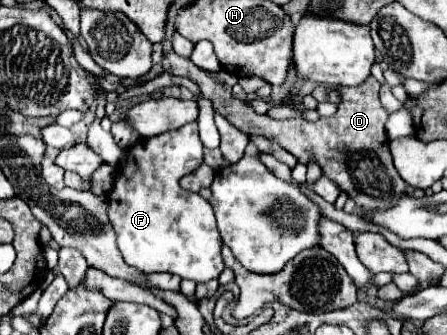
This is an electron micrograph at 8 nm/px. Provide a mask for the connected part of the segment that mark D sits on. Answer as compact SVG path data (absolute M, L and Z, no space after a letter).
M176 53L164 55L162 59L164 71L172 75L182 75L192 79L200 93L214 103L214 109L226 117L234 127L244 131L246 135L266 135L268 139L280 143L286 151L290 151L300 163L308 163L308 159L316 159L316 163L322 167L322 171L338 183L342 191L346 191L358 207L392 207L400 195L424 195L424 191L410 187L404 183L404 179L398 175L392 155L388 149L388 133L384 129L390 113L382 107L378 99L380 83L370 75L362 85L356 87L336 87L340 95L338 111L332 117L322 117L316 123L304 121L304 119L284 119L276 121L268 115L258 115L252 111L252 107L232 95L232 85L228 85L228 71L210 73L200 67L196 67L190 59L184 59Z

